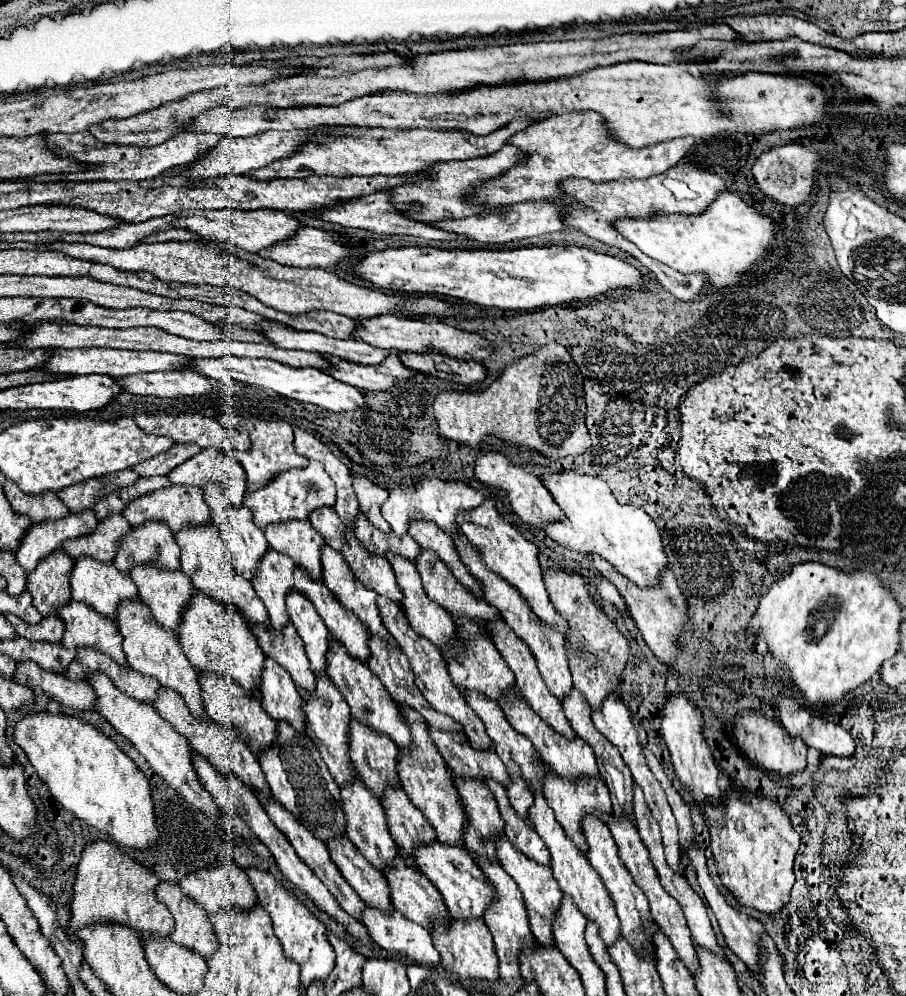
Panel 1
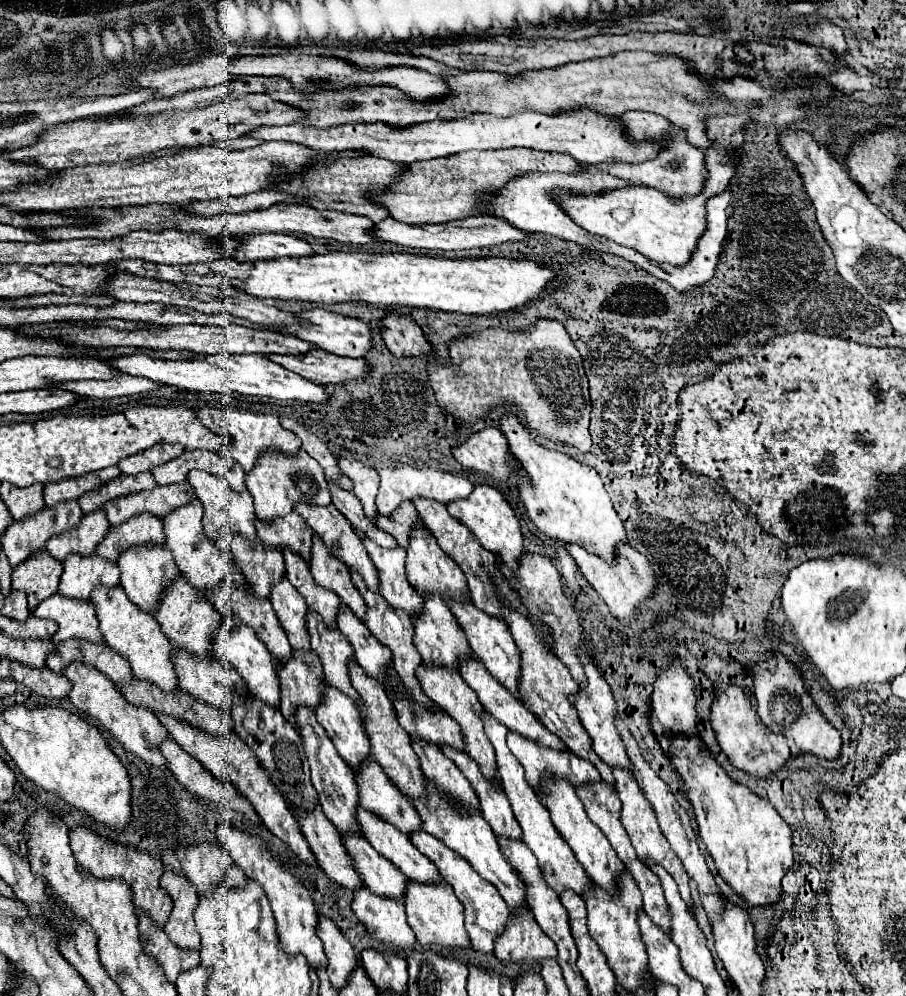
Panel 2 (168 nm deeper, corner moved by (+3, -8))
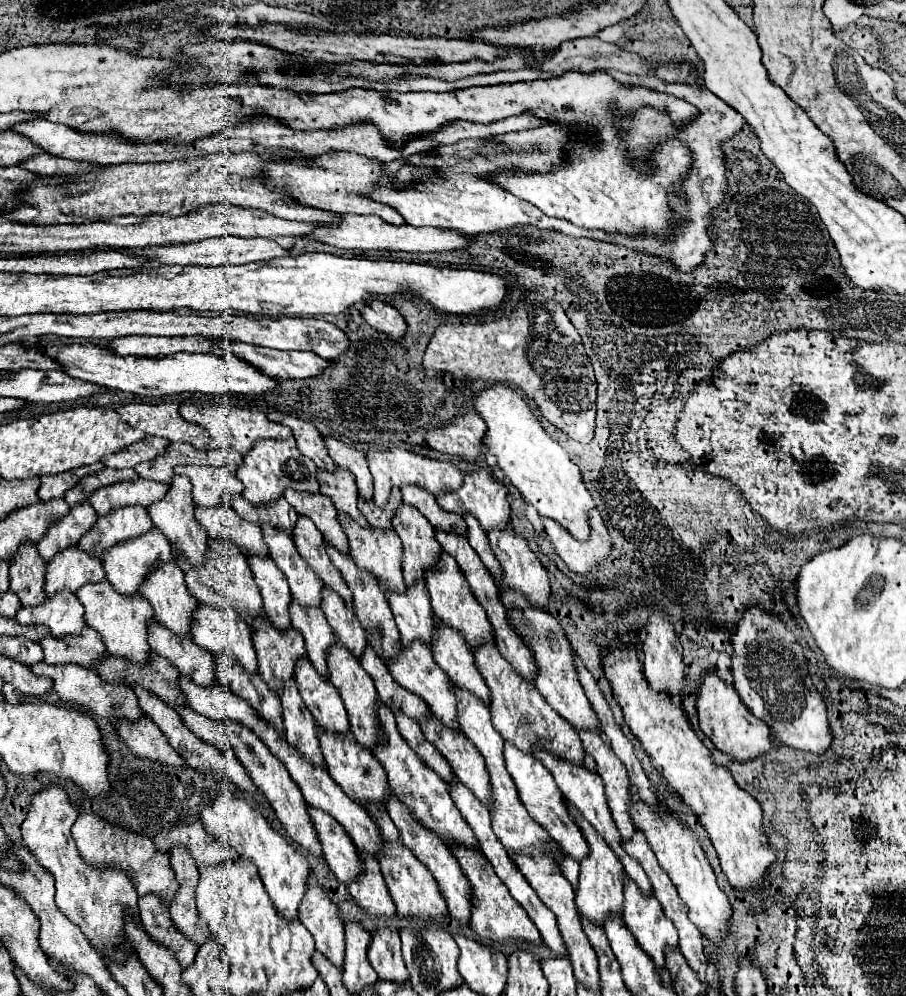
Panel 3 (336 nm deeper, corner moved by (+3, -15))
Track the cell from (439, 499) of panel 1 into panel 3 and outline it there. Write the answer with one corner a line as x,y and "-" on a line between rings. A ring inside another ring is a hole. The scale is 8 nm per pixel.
389,449
389,451
367,451
367,461
369,461
369,471
375,481
375,503
377,507
385,507
391,495
393,487
403,487
403,485
417,485
429,491
431,495
441,495
443,491
457,491
463,483
463,475
453,467
451,463
445,461
435,461
427,459
403,449

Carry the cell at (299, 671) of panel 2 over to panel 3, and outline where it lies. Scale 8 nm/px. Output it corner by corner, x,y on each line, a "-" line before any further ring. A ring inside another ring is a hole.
255,619
253,627
253,643
259,659
259,675
275,695
283,689
283,683
291,681
295,673
297,659
307,657
307,647
303,643
303,635
289,627
289,631
275,629
269,621

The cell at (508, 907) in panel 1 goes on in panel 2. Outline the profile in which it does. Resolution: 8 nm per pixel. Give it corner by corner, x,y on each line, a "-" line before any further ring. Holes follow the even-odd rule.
415,830
409,834
409,840
415,844
415,848
419,848
419,852
423,852
423,856
427,856
437,866
443,880
453,886
455,896
459,898
459,902
465,908
465,930
469,934
471,946
475,950
479,950
481,954
491,954
495,938
503,930
503,922
507,922
507,916
509,916
509,906
499,896
497,888
493,884
487,884
487,880
479,878
479,874
471,868
471,864
467,860
463,860
457,852
453,852
451,848
441,844
441,840
437,840
435,836
431,836
423,830

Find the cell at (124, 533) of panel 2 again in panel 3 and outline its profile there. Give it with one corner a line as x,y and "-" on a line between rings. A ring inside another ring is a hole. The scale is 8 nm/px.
123,507
113,511
111,515
99,517
93,529
81,537
77,547
89,553
91,557
101,557
105,551
109,551
117,543
139,537
151,529
153,529
153,523
147,509

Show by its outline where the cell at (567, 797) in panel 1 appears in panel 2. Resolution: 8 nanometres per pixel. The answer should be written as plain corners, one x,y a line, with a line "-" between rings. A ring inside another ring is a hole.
513,730
507,732
507,746
513,752
513,756
523,764
527,782
533,788
539,788
543,772
553,772
555,776
569,780
573,786
593,784
593,782
601,780
597,768
591,762
575,756
569,750
557,752
557,750
541,746

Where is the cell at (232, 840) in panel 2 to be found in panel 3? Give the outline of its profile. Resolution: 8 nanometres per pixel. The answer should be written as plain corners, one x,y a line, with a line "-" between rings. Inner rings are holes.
221,793
211,805
207,805
201,811
201,821
207,833
221,841
227,841
231,847
239,845
239,855
257,865
275,911
289,921
299,919
299,905
307,891
309,879
309,865
305,857
297,849
293,849
285,837
273,831
267,819
247,799
237,799
231,793

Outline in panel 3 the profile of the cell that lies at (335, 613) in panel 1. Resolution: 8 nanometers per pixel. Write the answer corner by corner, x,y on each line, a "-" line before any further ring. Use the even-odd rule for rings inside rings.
263,525
263,537
269,545
271,559
277,563
277,567
283,571
283,575
289,581
293,601
307,605
307,607
321,607
321,591
323,581
309,569
309,565
301,559
297,553
293,539
287,531
279,531
271,525

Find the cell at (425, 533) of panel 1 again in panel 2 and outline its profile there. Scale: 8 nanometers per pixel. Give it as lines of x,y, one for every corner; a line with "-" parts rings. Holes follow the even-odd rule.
403,502
401,508
395,510
391,516
381,516
381,514
379,514
377,520
375,520
375,524
377,524
377,528
381,528
383,532
391,534
401,548
407,548
411,528
417,526
417,524
423,526
423,524
419,522
419,514
415,512
413,502

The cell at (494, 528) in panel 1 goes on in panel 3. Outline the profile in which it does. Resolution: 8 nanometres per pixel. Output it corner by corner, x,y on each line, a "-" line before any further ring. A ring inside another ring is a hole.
477,467
473,473
469,473
459,491
439,495
437,503
445,511
451,511
457,515
475,515
475,519
479,521
479,525
483,527
485,533
491,533
491,529
495,529
495,527
507,529
507,525
511,525
511,505
507,501
507,489
503,485
499,485
497,481
493,481
493,477
489,475
489,471
485,467

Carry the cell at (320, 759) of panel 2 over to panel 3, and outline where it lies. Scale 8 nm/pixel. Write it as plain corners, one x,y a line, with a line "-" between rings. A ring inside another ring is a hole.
295,681
285,683
281,689
281,705
283,705
283,723
287,729
287,743
299,751
309,763
315,767
323,767
323,751
319,747
319,733
313,715
307,711
301,695
297,691

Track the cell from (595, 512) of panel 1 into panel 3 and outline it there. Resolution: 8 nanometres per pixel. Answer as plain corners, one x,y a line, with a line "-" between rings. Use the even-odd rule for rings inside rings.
489,387
475,395
475,407
487,423
487,453
497,459
505,477
521,491
541,517
557,521
571,533
571,537
585,541
591,531
589,511
595,509
595,499
585,487
581,469
569,459
565,449
545,433
523,397
511,387

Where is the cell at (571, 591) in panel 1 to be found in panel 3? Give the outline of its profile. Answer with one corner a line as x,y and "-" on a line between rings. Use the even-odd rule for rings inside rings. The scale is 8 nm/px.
507,527
503,531
491,531
487,537
489,537
489,545
491,545
495,559
501,565
501,587
511,587
511,589
523,593
523,597
533,607
545,607
551,597
551,585
549,585
551,581
549,581
547,569
535,557
529,543
521,535
517,535
511,527

